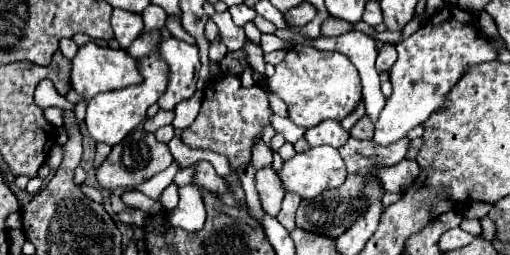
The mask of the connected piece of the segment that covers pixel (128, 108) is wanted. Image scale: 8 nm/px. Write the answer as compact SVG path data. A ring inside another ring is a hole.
M152 51L146 59L140 59L140 73L144 77L142 85L134 85L134 87L124 87L120 91L108 91L102 95L96 95L90 103L88 103L88 111L86 111L86 127L90 137L96 143L106 143L106 145L116 145L120 143L132 129L136 129L144 119L146 119L146 109L158 101L158 97L162 95L164 87L166 87L166 71L168 67L162 63L162 59L158 57L158 51Z

